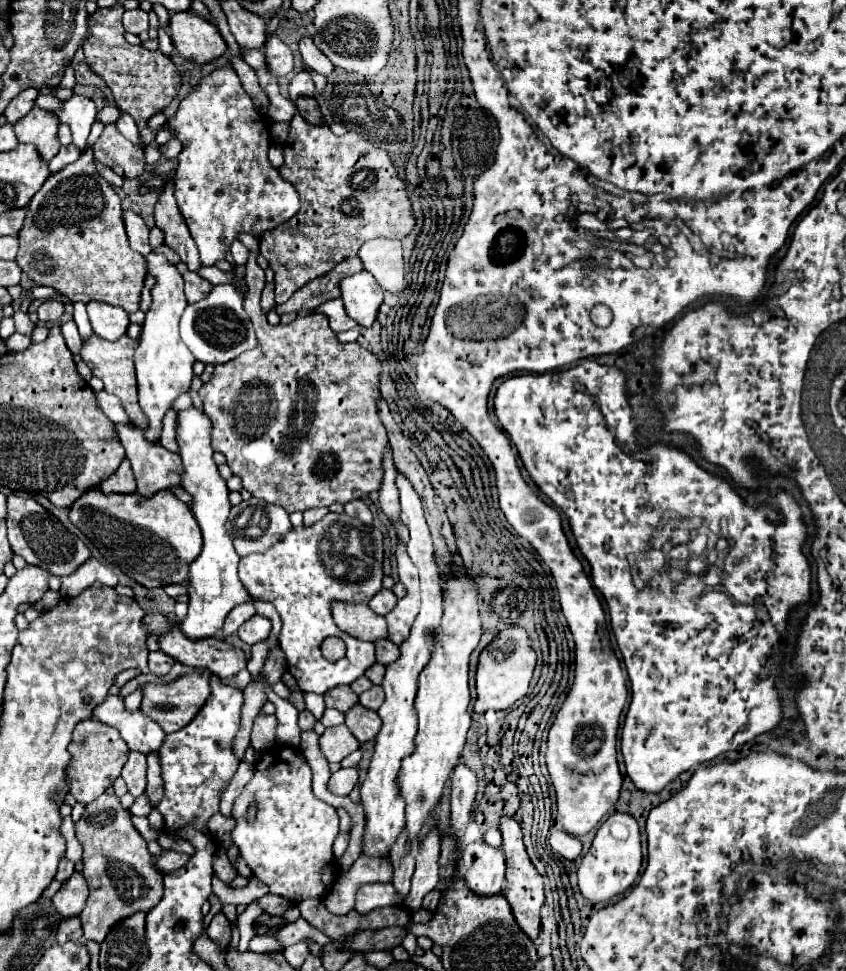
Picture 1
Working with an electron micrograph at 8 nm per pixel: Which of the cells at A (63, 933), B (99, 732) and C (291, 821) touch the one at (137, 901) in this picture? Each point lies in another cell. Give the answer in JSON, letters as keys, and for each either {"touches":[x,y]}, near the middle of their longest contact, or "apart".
{"A":{"touches":[81,927]},"B":{"touches":[95,799]},"C":"apart"}

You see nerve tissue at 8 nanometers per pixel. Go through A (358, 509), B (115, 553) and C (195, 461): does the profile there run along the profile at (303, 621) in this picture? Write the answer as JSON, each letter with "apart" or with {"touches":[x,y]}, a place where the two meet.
{"A":{"touches":[358,519]},"B":"apart","C":{"touches":[240,581]}}

